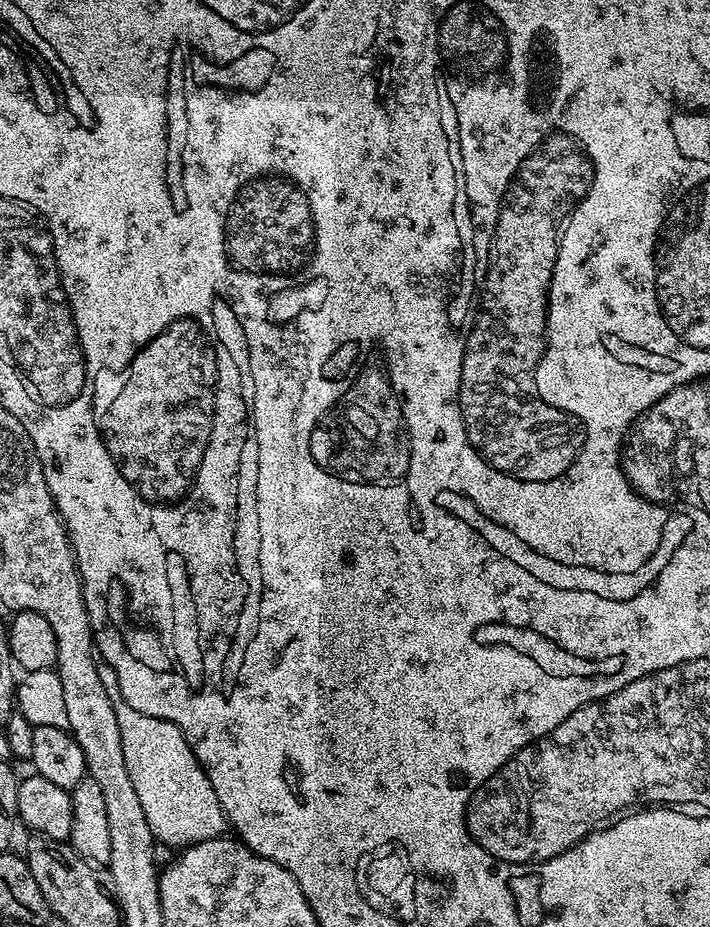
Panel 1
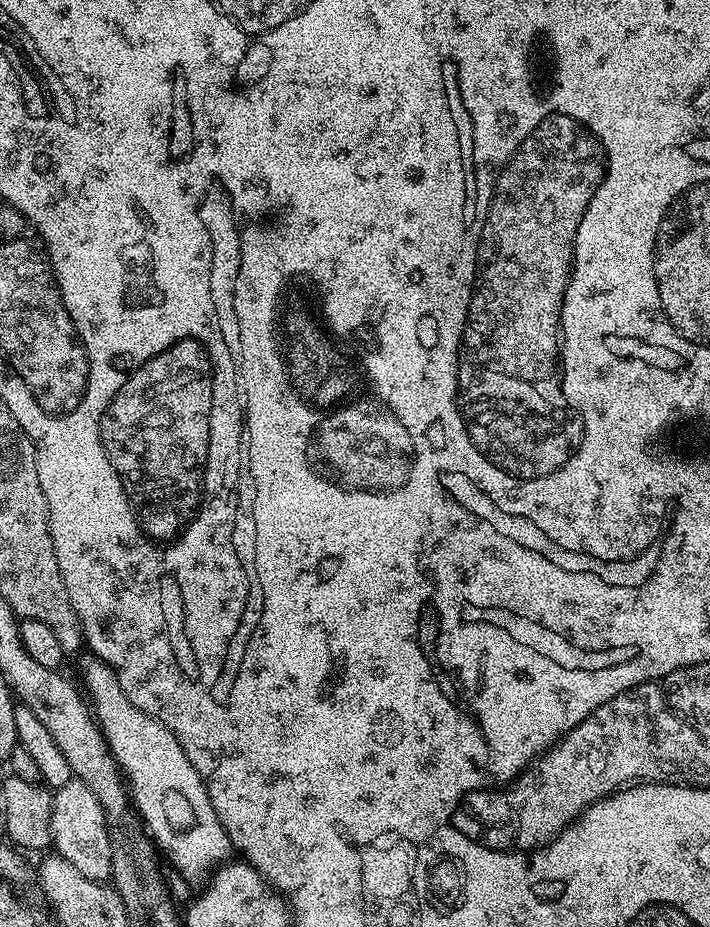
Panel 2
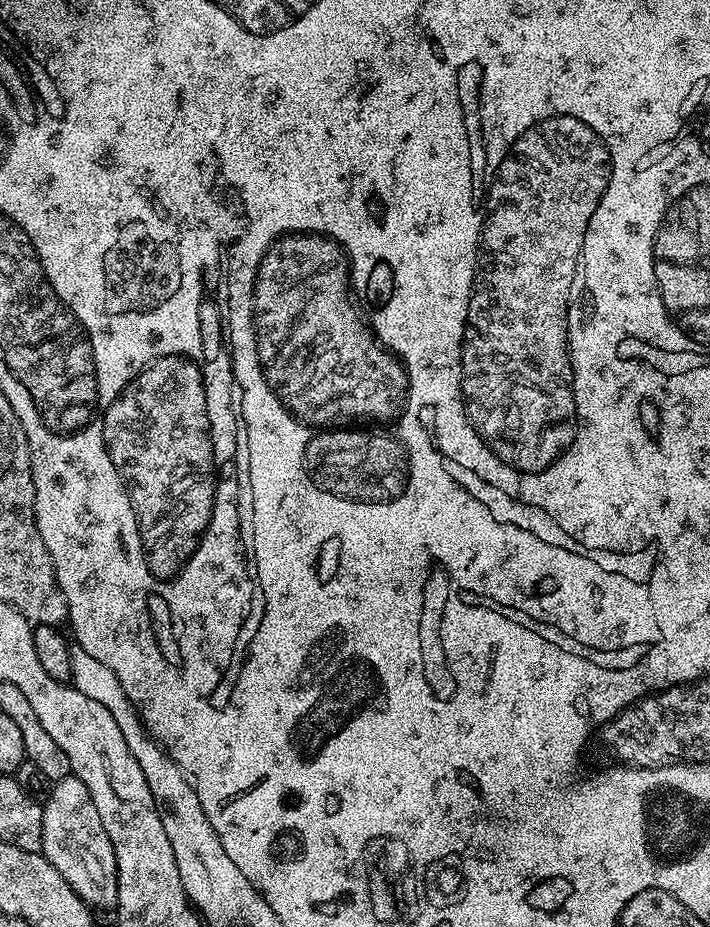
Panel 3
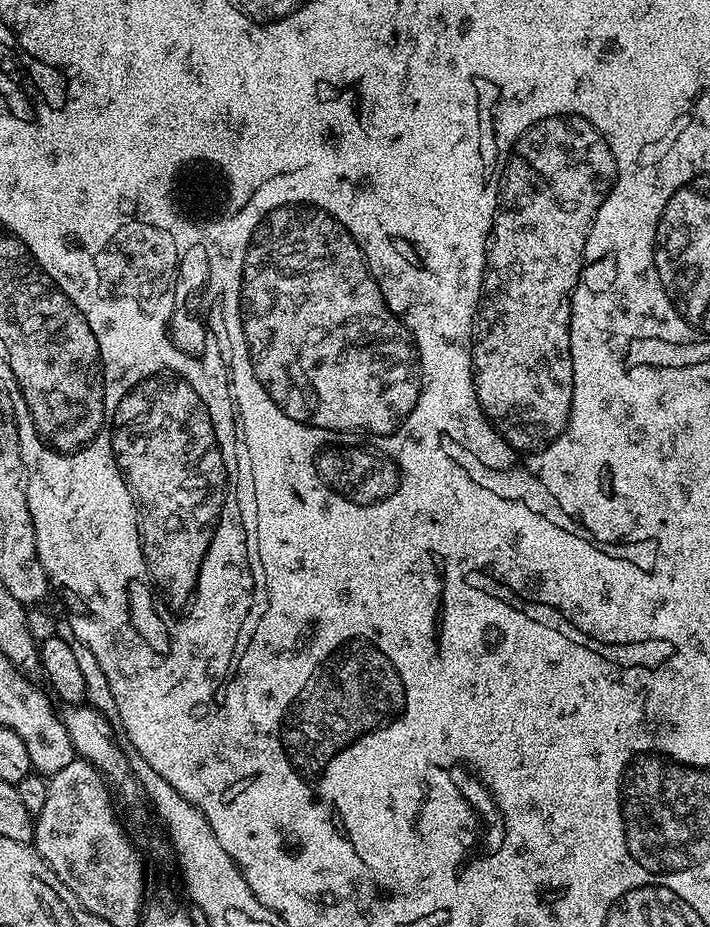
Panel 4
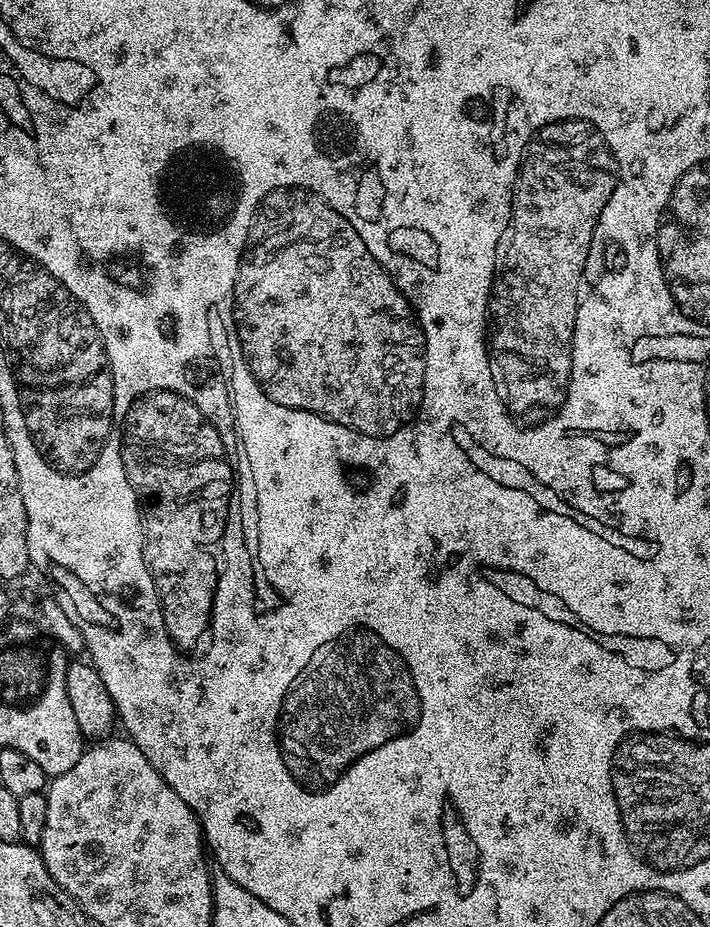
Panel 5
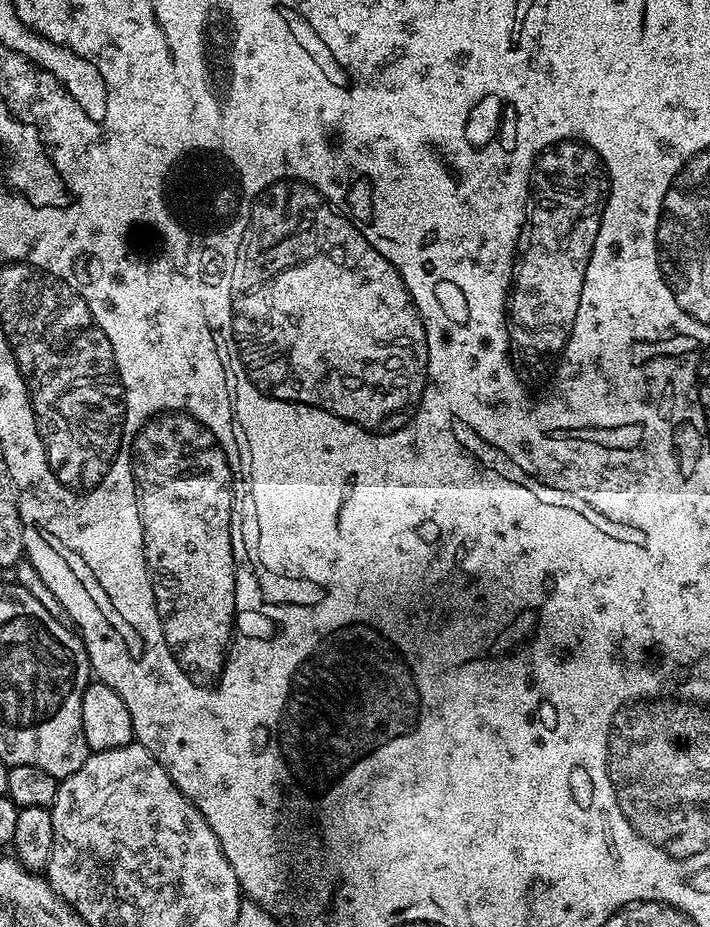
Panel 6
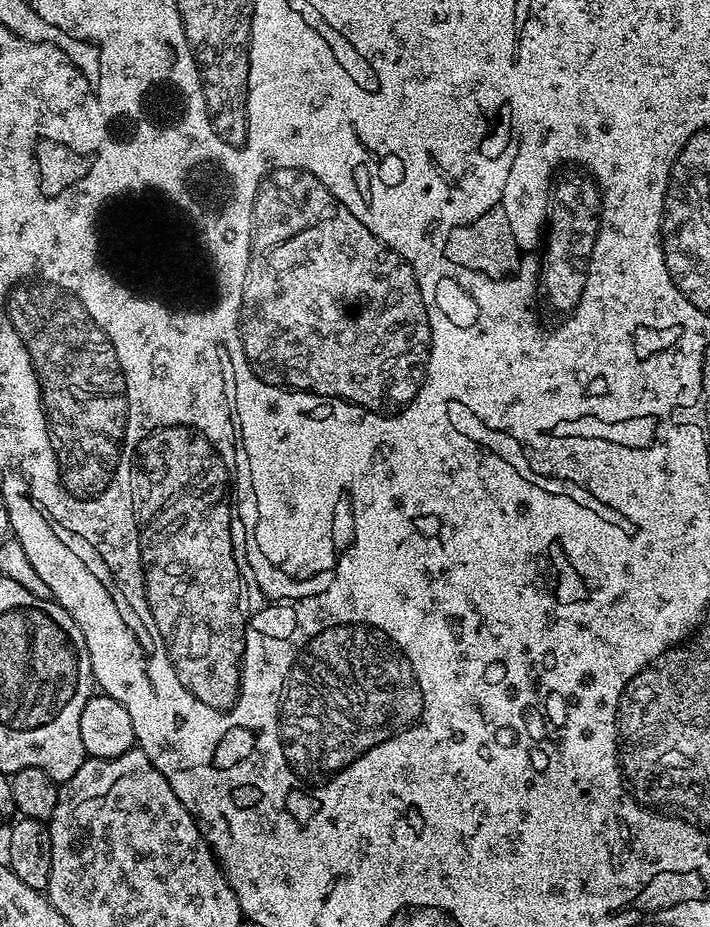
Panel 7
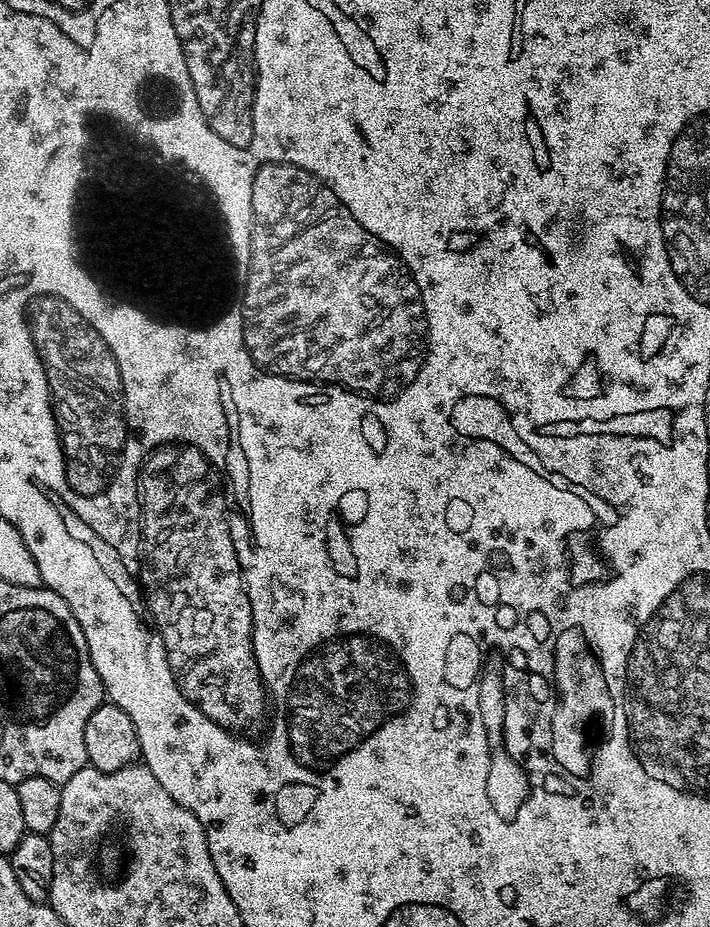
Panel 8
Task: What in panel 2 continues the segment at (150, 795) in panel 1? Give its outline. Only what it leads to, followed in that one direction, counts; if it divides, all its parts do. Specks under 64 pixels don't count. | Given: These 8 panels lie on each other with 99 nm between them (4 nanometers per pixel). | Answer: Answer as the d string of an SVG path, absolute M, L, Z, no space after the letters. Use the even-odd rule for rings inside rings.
M91 654L81 655L80 658L80 676L84 679L83 691L90 701L104 738L108 741L108 749L112 752L112 757L119 762L120 770L126 777L131 803L135 811L137 808L141 818L148 823L147 835L154 841L163 859L165 856L180 871L182 879L189 880L192 884L197 883L196 885L207 881L213 869L225 863L231 857L228 855L233 855L234 849L218 814L214 814L210 794L198 770L194 770L190 758L186 758L186 750L182 750L175 734L165 724L158 722L158 718L138 710L138 706L134 706L130 698L126 698L126 690L122 690L115 670L105 660Z

